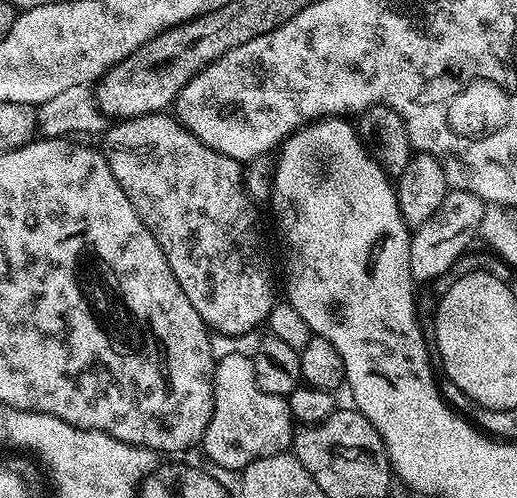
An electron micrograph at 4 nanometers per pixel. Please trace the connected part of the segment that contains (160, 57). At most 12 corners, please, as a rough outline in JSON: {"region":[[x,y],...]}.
{"region":[[189,22],[122,59],[95,87],[106,118],[166,112],[200,70]]}

